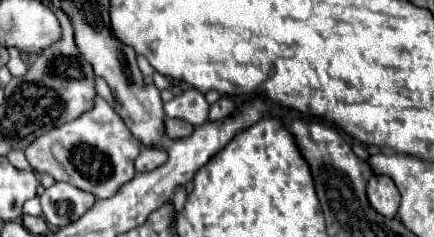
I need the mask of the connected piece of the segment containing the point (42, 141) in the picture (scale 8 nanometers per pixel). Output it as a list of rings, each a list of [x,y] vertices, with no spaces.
[[[97,96],[93,110],[39,136],[31,146],[27,146],[25,158],[33,170],[51,174],[57,182],[69,182],[81,190],[95,194],[97,198],[111,198],[125,182],[135,176],[133,162],[139,154],[139,146],[139,140],[131,132],[127,132],[121,116],[117,116],[115,110]]]

